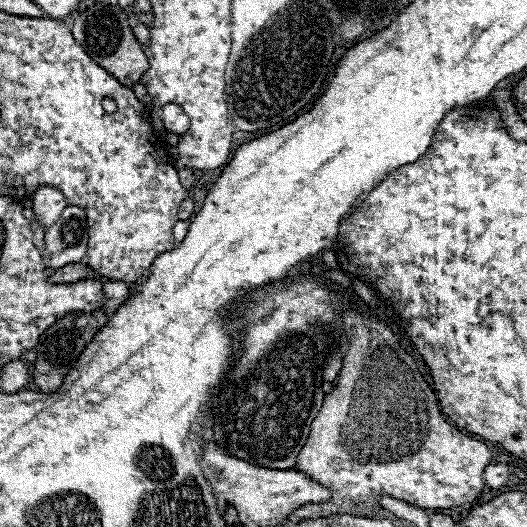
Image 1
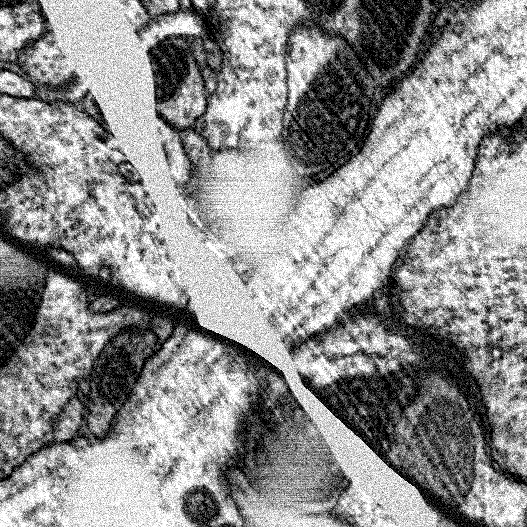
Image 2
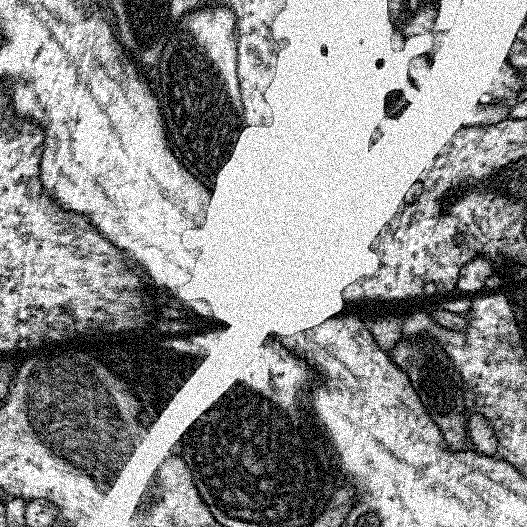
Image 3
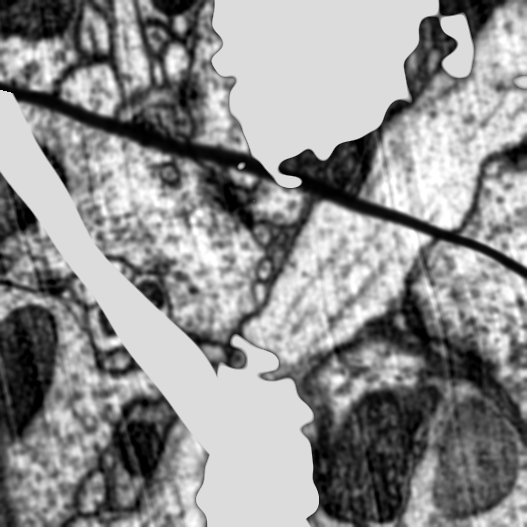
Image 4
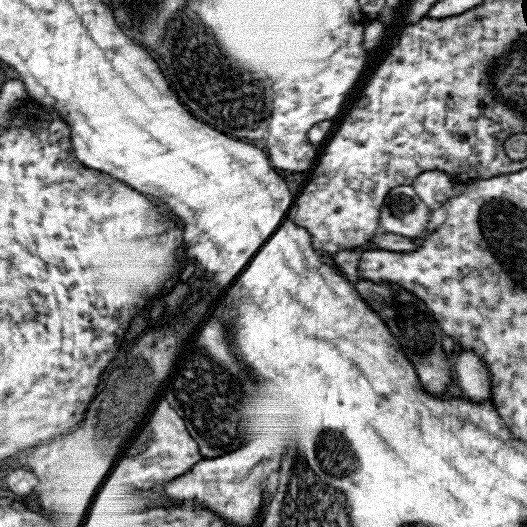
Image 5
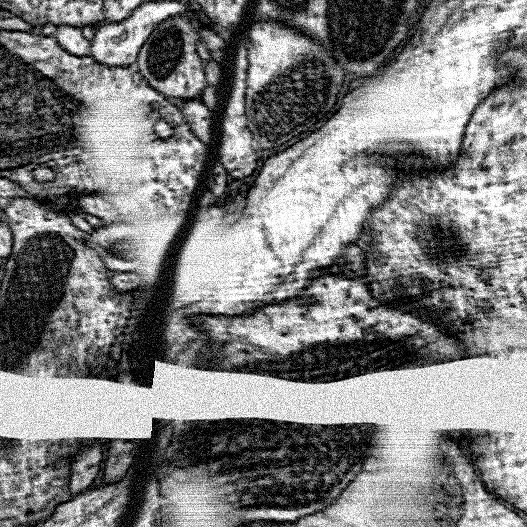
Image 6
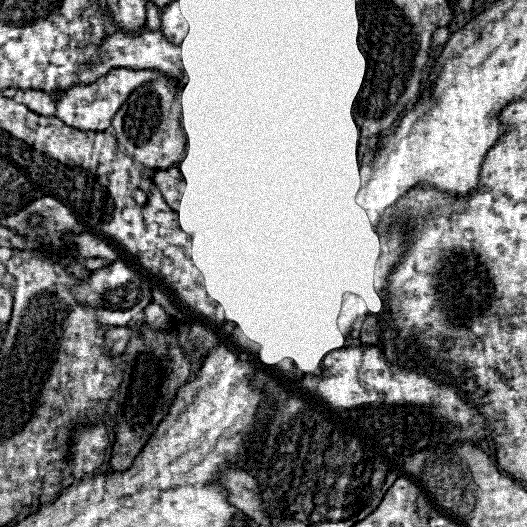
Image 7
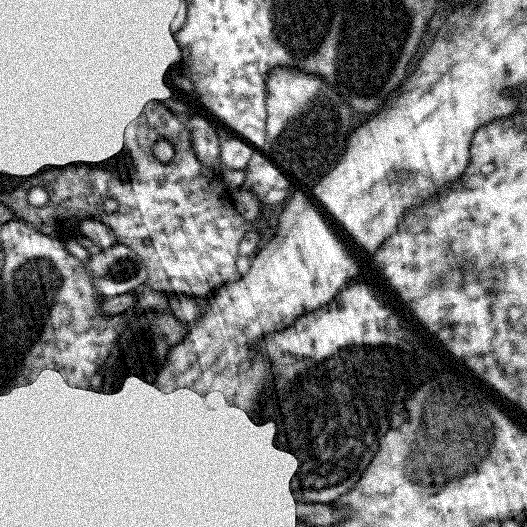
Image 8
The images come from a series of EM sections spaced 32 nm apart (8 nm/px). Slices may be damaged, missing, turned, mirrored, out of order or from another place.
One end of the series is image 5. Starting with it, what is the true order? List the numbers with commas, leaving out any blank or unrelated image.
5, 1, 4, 2, 3, 8, 6, 7

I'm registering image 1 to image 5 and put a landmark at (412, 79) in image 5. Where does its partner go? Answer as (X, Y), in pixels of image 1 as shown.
(61, 82)

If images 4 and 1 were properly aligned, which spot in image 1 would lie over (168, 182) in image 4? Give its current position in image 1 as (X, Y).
(108, 112)

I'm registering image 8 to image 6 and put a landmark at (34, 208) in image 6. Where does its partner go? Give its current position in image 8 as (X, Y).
(29, 233)

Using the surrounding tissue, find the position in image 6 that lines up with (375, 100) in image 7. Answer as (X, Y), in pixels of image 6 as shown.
(360, 48)

